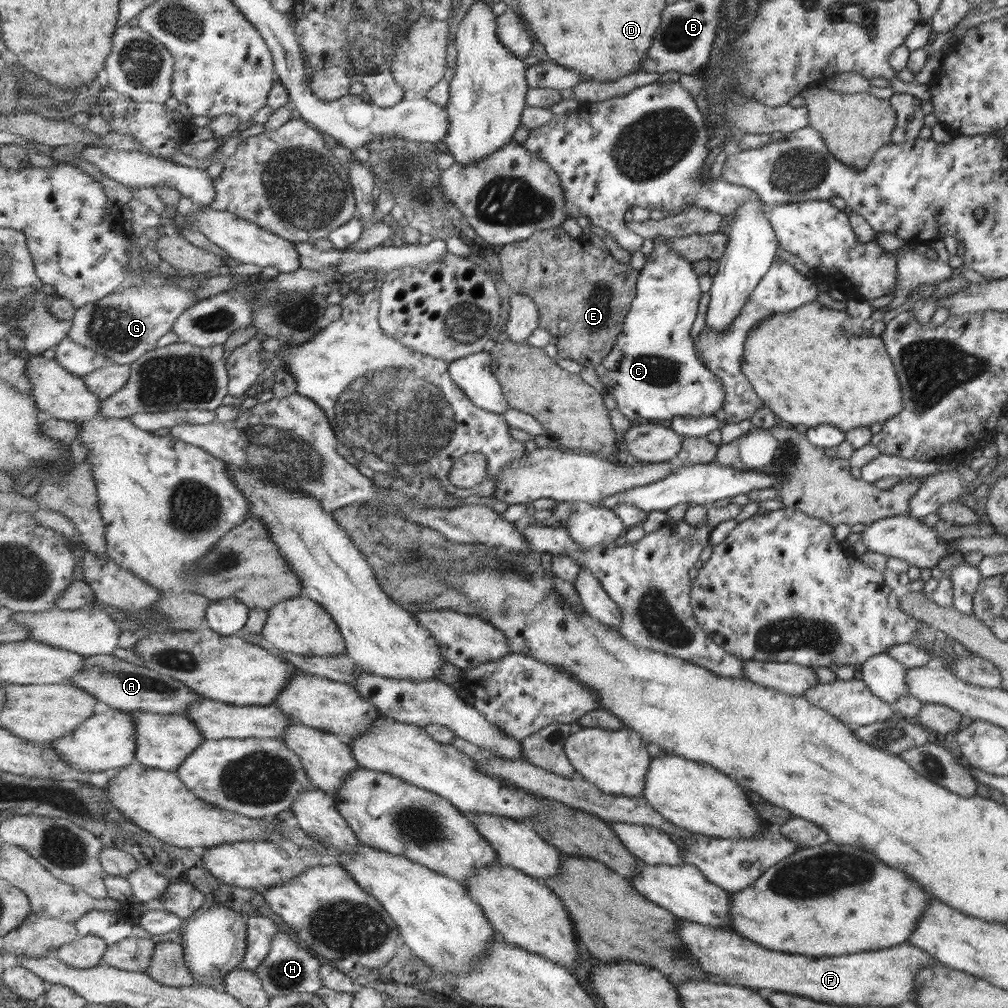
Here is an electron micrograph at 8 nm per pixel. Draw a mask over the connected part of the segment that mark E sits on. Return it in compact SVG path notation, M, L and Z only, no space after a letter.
M562 227L537 231L527 240L502 246L499 258L502 262L500 278L510 285L515 294L529 296L540 309L540 327L547 329L552 338L550 344L558 349L562 358L569 358L585 368L596 368L616 345L624 330L626 316L638 294L638 270L619 262L608 250L593 246L583 234L572 238Z

